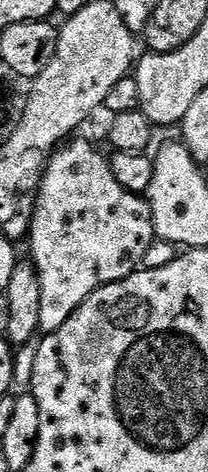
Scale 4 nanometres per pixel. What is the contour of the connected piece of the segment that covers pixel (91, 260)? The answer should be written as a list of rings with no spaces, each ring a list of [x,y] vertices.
[[[75,141],[64,144],[52,156],[47,163],[47,172],[43,175],[43,181],[39,184],[39,198],[35,204],[35,214],[31,220],[31,232],[29,234],[29,242],[31,241],[31,257],[36,271],[41,279],[41,313],[39,328],[44,334],[57,331],[57,327],[61,327],[61,323],[65,323],[65,319],[69,319],[69,315],[73,315],[73,311],[77,311],[77,307],[81,307],[81,303],[85,303],[85,299],[89,299],[89,295],[93,295],[93,291],[97,291],[103,285],[109,283],[117,283],[121,279],[128,277],[130,273],[136,272],[142,266],[145,259],[145,251],[149,251],[149,247],[156,241],[154,229],[154,220],[151,218],[151,209],[146,200],[140,194],[130,193],[125,187],[121,187],[121,183],[117,183],[117,175],[113,175],[110,160],[105,156],[102,157],[93,146],[87,141]]]

